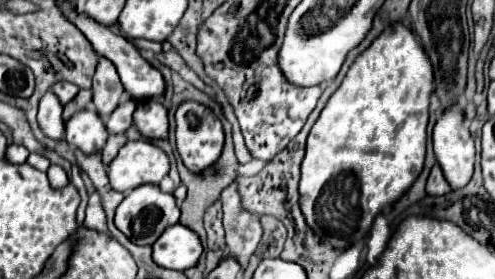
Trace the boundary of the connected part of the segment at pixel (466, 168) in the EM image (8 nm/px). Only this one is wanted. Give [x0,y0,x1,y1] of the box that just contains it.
[433,110,475,190]

